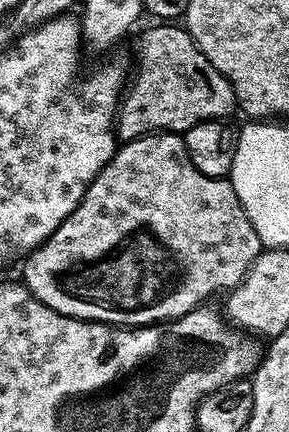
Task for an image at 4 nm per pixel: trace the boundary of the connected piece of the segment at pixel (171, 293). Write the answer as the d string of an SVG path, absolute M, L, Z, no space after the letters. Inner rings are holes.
M151 133L142 139L119 146L118 152L114 154L114 160L103 169L100 177L96 177L96 181L88 189L84 201L76 209L76 213L72 213L72 217L68 217L68 221L64 221L64 225L60 225L60 229L56 229L54 236L47 240L42 247L37 247L34 251L29 252L28 258L25 260L25 262L27 261L27 284L25 283L25 286L35 299L61 315L67 314L66 295L71 295L74 299L95 303L98 307L115 307L118 311L130 311L127 315L111 317L110 323L114 329L152 327L155 323L173 323L176 319L183 319L188 313L205 308L209 304L206 302L213 295L220 294L221 291L223 293L236 291L248 277L252 265L261 257L263 250L260 233L256 233L252 221L248 221L248 213L244 209L244 205L240 205L240 197L236 197L234 184L229 179L204 177L204 173L200 173L200 169L196 169L196 165L192 165L192 157L188 157L186 141L181 134ZM162 258L166 258L166 271L126 271L129 269L130 263L139 263L142 267L154 267L157 265L158 259Z

